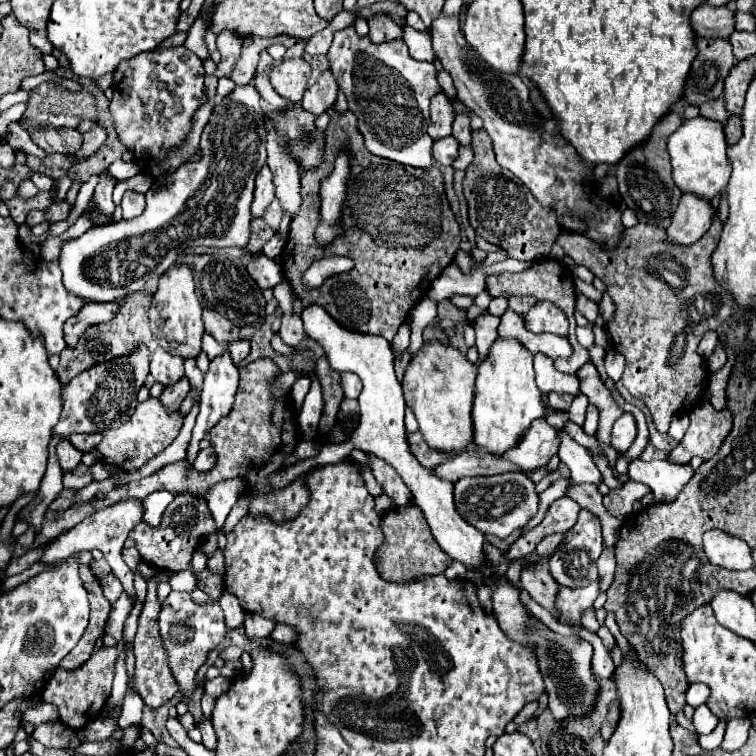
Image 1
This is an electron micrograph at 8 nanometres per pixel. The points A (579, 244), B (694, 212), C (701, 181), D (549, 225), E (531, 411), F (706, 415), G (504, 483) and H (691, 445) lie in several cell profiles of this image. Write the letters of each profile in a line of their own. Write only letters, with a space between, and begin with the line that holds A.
A
B
C
D
E
F H
G

